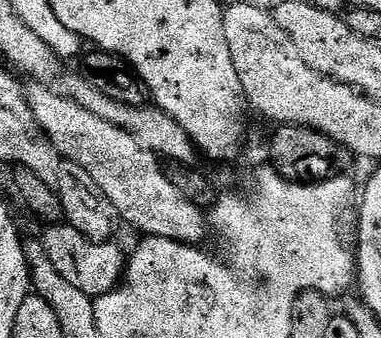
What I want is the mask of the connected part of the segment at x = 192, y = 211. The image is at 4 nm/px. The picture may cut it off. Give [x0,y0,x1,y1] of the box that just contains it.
[26,83,206,245]

